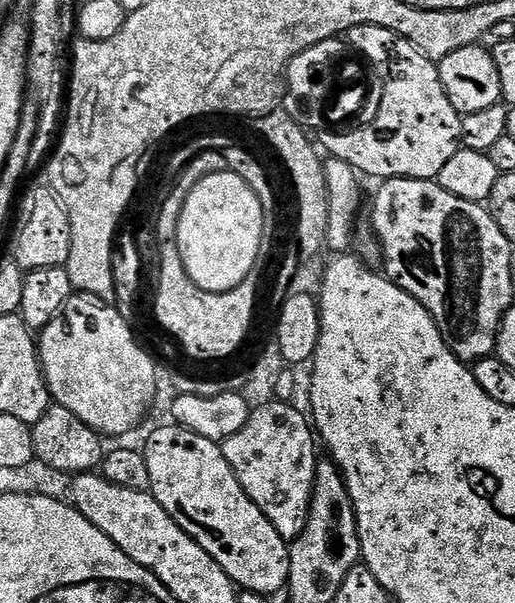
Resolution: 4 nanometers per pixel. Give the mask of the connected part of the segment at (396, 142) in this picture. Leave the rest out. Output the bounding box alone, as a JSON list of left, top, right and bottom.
[322,25,463,181]

